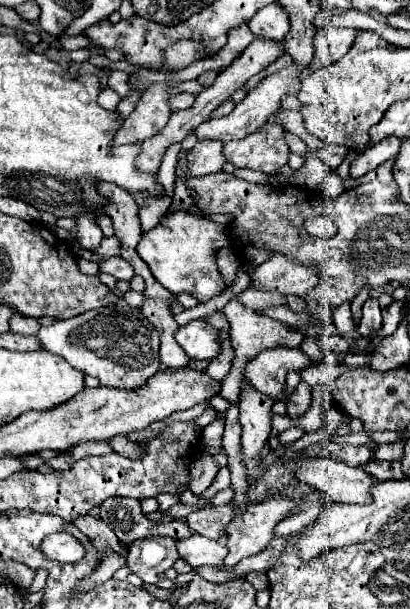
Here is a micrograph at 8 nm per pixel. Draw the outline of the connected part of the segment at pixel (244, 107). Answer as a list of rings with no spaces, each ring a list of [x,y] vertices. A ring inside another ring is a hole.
[[[291,62],[287,68],[267,76],[259,86],[255,86],[241,104],[235,106],[235,110],[225,116],[225,118],[211,118],[207,122],[203,122],[199,128],[197,128],[197,136],[199,138],[217,138],[217,140],[223,140],[223,142],[229,142],[229,140],[239,140],[239,138],[245,138],[253,132],[257,132],[269,118],[269,114],[277,112],[281,108],[281,98],[283,96],[297,96],[299,94],[299,88],[301,88],[301,80],[303,76],[309,76],[313,70],[311,70],[311,64],[307,66],[299,66],[297,62]]]

